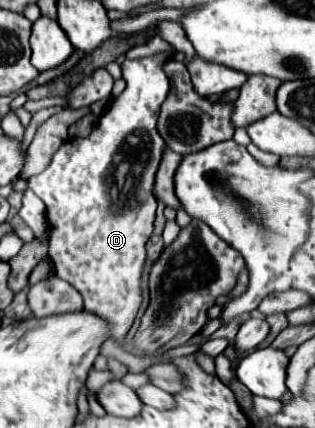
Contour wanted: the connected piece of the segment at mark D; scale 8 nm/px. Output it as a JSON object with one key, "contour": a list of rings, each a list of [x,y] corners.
{"contour":[[[154,54],[154,56],[148,56],[148,58],[140,58],[140,60],[124,60],[122,62],[122,74],[124,74],[124,80],[126,80],[126,88],[124,92],[114,98],[114,106],[100,118],[100,124],[90,132],[90,136],[86,138],[72,138],[72,140],[66,140],[58,152],[54,154],[52,158],[52,164],[38,176],[32,176],[28,178],[28,188],[34,190],[34,194],[38,194],[38,198],[46,204],[46,220],[50,224],[50,236],[48,236],[48,256],[54,264],[54,272],[58,278],[66,280],[68,284],[72,284],[82,300],[84,300],[84,310],[86,312],[94,312],[98,316],[102,316],[104,320],[108,320],[112,326],[114,326],[114,340],[122,340],[128,332],[128,328],[132,326],[132,320],[136,318],[136,312],[140,308],[140,302],[142,302],[142,296],[140,296],[140,276],[142,276],[142,268],[144,268],[144,260],[146,260],[146,242],[154,230],[154,214],[156,214],[156,198],[152,194],[152,182],[154,182],[154,174],[158,170],[158,164],[162,160],[162,148],[164,148],[164,140],[160,138],[158,130],[156,130],[156,120],[158,120],[158,110],[160,110],[160,104],[164,102],[166,94],[168,94],[168,88],[170,88],[170,82],[166,78],[166,74],[162,72],[162,64],[170,58],[170,54]]]}

